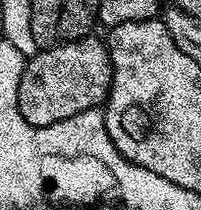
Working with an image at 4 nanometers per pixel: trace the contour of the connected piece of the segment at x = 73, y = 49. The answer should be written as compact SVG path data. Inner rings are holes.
M96 36L76 38L73 42L58 41L49 50L37 50L26 61L23 76L19 80L17 107L32 126L50 126L59 120L67 120L76 114L98 109L109 97L113 83L113 69L109 48Z

